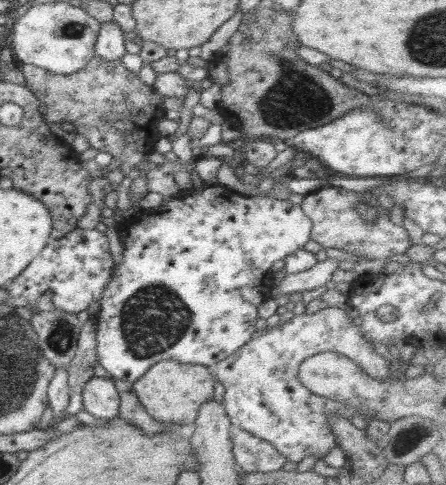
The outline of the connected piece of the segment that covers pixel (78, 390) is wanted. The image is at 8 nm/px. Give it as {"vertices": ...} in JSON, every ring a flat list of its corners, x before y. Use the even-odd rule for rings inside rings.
{"vertices":[[89,320,81,327,76,356,72,358,70,366,66,368,68,385,70,385,70,406,66,408,66,414,64,416,75,415,77,412,84,410,82,390,84,390,86,382,94,376,94,366,97,363,96,333,96,325,93,320]]}

